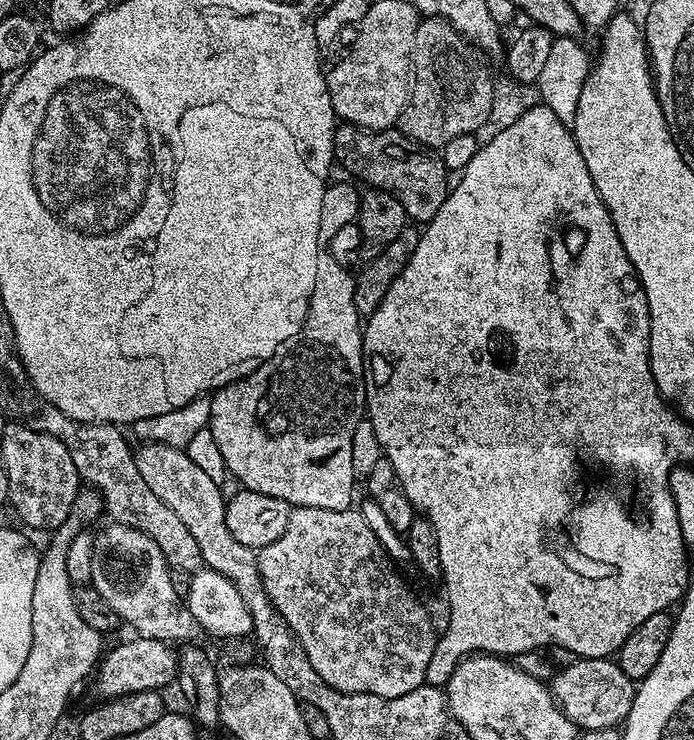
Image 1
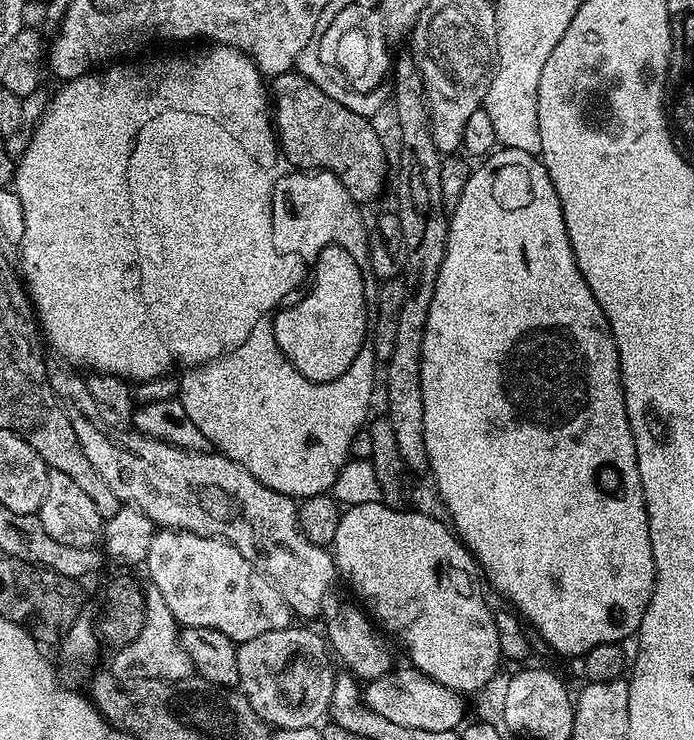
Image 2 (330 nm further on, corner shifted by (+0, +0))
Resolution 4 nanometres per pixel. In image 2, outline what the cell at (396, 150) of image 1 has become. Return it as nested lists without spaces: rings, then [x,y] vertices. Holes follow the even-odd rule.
[[[295,70],[271,81],[270,104],[274,109],[279,151],[293,169],[334,174],[357,202],[372,200],[383,190],[384,179],[390,176],[390,164],[384,161],[384,144],[372,129],[369,117],[346,110],[342,102],[334,102],[330,94],[322,94],[310,78]]]

